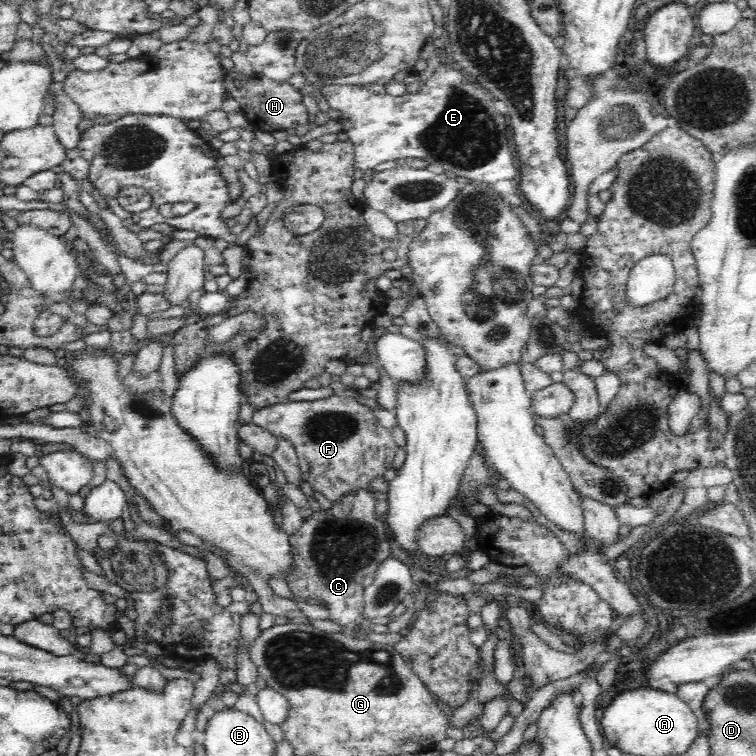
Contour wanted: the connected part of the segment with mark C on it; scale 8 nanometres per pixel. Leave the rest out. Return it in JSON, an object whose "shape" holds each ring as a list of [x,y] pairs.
{"shape":[[[358,487],[340,495],[328,510],[318,510],[310,518],[303,520],[303,524],[289,536],[294,551],[294,563],[298,568],[290,576],[286,576],[286,583],[297,597],[324,604],[328,609],[328,620],[350,628],[358,622],[364,608],[364,578],[373,575],[383,562],[392,556],[392,538],[388,525],[374,514],[376,506],[375,491],[371,487]]]}

